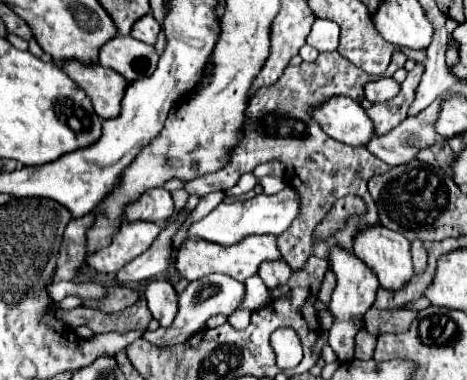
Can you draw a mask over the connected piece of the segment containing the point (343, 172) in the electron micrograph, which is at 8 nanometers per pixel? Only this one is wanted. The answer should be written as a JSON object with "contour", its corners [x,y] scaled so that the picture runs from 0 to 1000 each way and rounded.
{"contour":[[[685,139],[672,166],[647,166],[638,176],[617,171],[582,229],[557,234],[531,271],[527,287],[527,318],[510,366],[510,382],[501,397],[493,397],[493,429],[484,429],[475,445],[458,455],[441,455],[433,466],[420,466],[415,476],[398,476],[394,497],[407,513],[437,518],[458,503],[484,503],[493,497],[514,461],[544,450],[548,434],[574,429],[574,424],[600,424],[612,445],[630,445],[630,466],[664,476],[668,471],[668,503],[664,497],[638,497],[642,529],[647,529],[647,566],[634,576],[621,608],[604,613],[595,624],[595,655],[612,692],[634,713],[651,697],[651,687],[664,671],[685,676],[685,666],[707,650],[702,629],[672,629],[672,603],[690,576],[707,561],[715,534],[741,513],[767,513],[784,534],[784,561],[775,561],[775,592],[805,592],[809,561],[805,534],[797,529],[788,508],[788,476],[809,461],[827,455],[835,439],[788,403],[779,387],[754,387],[732,382],[728,371],[715,371],[702,361],[672,313],[660,303],[660,282],[677,276],[711,250],[745,250],[762,266],[779,255],[779,218],[797,213],[805,203],[779,192],[771,176],[754,166],[732,166],[732,155],[702,155],[702,139]]]}

